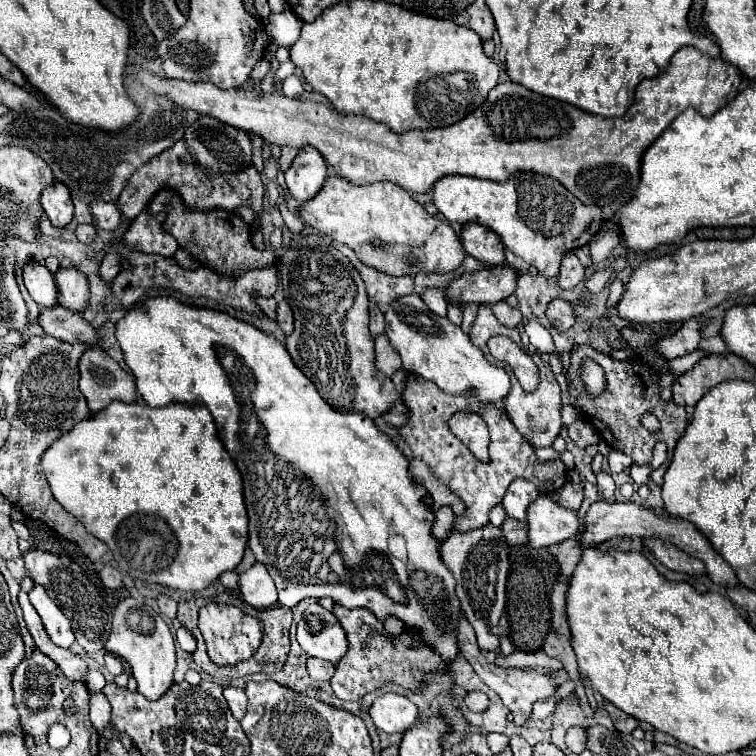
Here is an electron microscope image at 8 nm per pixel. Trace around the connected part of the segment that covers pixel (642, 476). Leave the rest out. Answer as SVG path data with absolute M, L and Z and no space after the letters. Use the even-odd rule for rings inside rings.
M632 464L632 466L630 466L630 478L632 478L638 486L640 486L640 484L648 484L650 472L652 472L650 466L638 466L638 464Z

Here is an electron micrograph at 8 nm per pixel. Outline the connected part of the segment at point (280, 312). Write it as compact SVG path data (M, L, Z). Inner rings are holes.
M282 300L282 302L278 302L278 308L276 308L276 322L278 322L278 326L280 326L280 330L284 332L284 334L290 334L292 332L292 322L294 322L294 318L292 318L292 310L290 310L290 306L286 304L286 300Z

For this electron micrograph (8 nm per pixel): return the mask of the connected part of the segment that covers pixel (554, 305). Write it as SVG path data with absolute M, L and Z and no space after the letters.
M552 300L548 304L548 310L546 310L550 322L558 328L558 330L568 330L572 328L572 324L576 322L576 316L574 316L574 310L570 306L570 302L566 300Z

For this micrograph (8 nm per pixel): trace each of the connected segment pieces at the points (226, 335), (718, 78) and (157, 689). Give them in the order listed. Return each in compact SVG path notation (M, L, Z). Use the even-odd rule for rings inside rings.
M158 296L158 298L148 298L146 302L142 302L140 306L134 306L126 312L124 318L120 318L116 322L116 340L122 348L124 354L124 362L128 364L128 368L132 370L134 378L136 378L136 388L142 394L144 402L152 408L160 408L160 406L168 406L170 402L188 402L188 404L204 404L210 414L214 416L218 434L226 446L226 450L234 456L238 470L242 472L244 478L244 494L246 494L246 508L248 508L248 516L250 516L250 550L254 552L256 560L262 562L270 576L276 582L276 590L278 590L278 604L284 608L294 608L300 600L304 598L332 598L334 602L338 602L344 608L368 608L370 612L374 612L374 616L378 620L386 620L388 616L394 616L398 620L404 622L404 626L408 628L410 634L418 632L418 638L428 644L430 648L434 648L434 652L442 658L442 662L450 664L460 656L460 646L456 642L456 632L454 632L454 624L456 618L462 616L462 608L460 608L460 600L454 594L456 588L456 580L452 576L452 572L448 570L448 566L442 560L440 554L440 542L432 536L432 524L434 524L434 510L430 504L424 502L424 498L428 496L426 488L414 480L408 472L408 458L402 454L402 450L392 442L392 438L388 434L384 434L382 430L376 428L376 424L372 422L372 418L362 416L362 414L340 414L334 412L324 400L322 396L318 396L314 384L310 384L310 380L294 366L294 362L290 360L290 354L286 352L284 344L280 344L274 336L258 330L256 326L244 322L244 320L236 320L232 316L228 316L226 312L218 312L212 308L198 308L198 306L190 306L184 302L178 302L172 296ZM306 478L316 478L318 486L308 484ZM396 532L396 544L390 544L390 536ZM388 580L396 580L398 586L404 592L404 600L402 602L394 602L388 594L386 594L386 582Z
M682 46L670 58L668 68L662 74L650 80L642 80L636 86L638 90L636 100L628 108L628 112L620 118L602 118L602 116L588 114L584 110L578 110L572 104L540 96L508 80L504 84L498 84L488 94L488 100L478 110L474 110L470 116L460 120L458 124L444 126L444 128L430 128L430 130L410 130L406 134L398 134L390 130L388 126L374 122L366 116L356 116L356 114L348 116L348 114L336 112L330 100L316 90L310 90L310 92L304 90L296 98L286 98L282 92L276 90L276 84L286 80L288 76L286 72L294 72L294 64L290 60L282 62L280 68L276 70L272 94L260 90L260 80L248 80L242 88L222 92L220 88L214 88L214 84L206 84L206 82L190 84L182 80L164 80L150 72L140 72L138 78L146 82L148 88L152 88L154 92L162 92L162 96L170 96L178 106L192 108L200 114L214 116L222 120L224 124L230 124L238 130L258 134L268 144L276 144L280 148L282 146L292 146L292 148L312 146L322 154L326 164L332 166L340 178L352 184L358 184L358 186L390 180L396 186L406 188L408 192L428 192L438 178L450 176L450 174L476 176L476 178L504 182L514 172L532 170L532 172L542 172L546 176L554 176L570 192L574 192L574 196L578 196L584 204L594 204L600 208L610 206L610 204L618 208L632 198L640 182L640 158L644 150L672 124L672 120L678 114L682 114L686 108L692 106L700 114L712 116L726 102L730 102L742 86L742 74L734 64L726 62L722 56L714 58L710 54L704 54L694 46Z
M126 598L114 608L114 622L104 650L112 652L114 656L130 664L132 676L138 682L138 692L144 694L148 700L160 700L174 684L174 668L176 668L174 636L164 618L150 606L138 602L136 598Z

